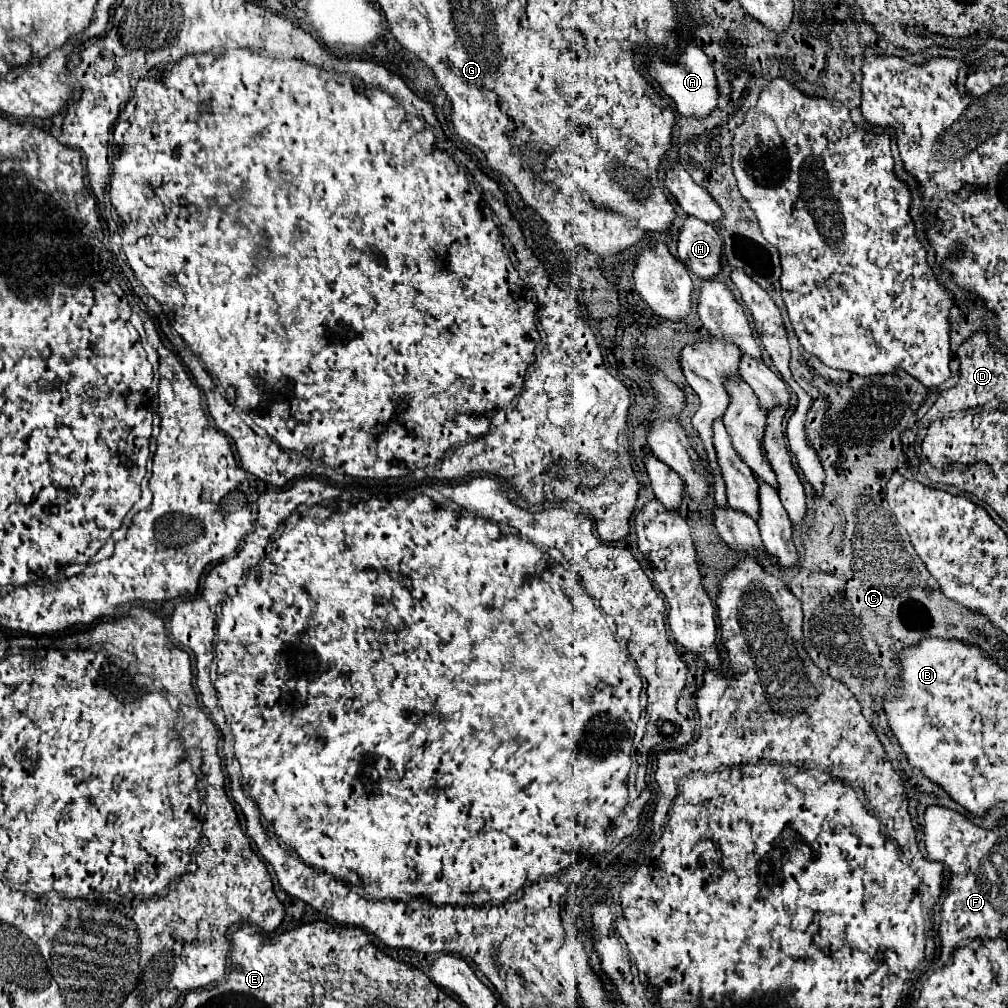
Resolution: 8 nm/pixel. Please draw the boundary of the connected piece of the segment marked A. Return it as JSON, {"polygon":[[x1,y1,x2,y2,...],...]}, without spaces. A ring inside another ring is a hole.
{"polygon":[[689,44,685,48,685,52,681,52,677,62,651,62,647,66,647,70,661,84,663,92,673,98,673,102,677,106,677,112,681,116,705,118,717,106,719,90,717,90,713,64,711,64,711,60,707,60,705,52,701,48,697,48,695,44]]}

